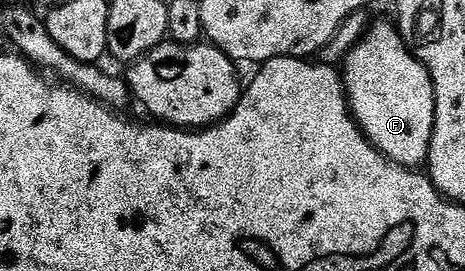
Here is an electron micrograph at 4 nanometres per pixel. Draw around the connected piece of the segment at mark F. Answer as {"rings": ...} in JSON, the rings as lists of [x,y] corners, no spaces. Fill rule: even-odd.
{"rings":[[[377,19],[341,64],[347,105],[365,138],[385,158],[406,168],[426,165],[435,125],[435,91],[429,70],[403,41],[398,27]]]}

